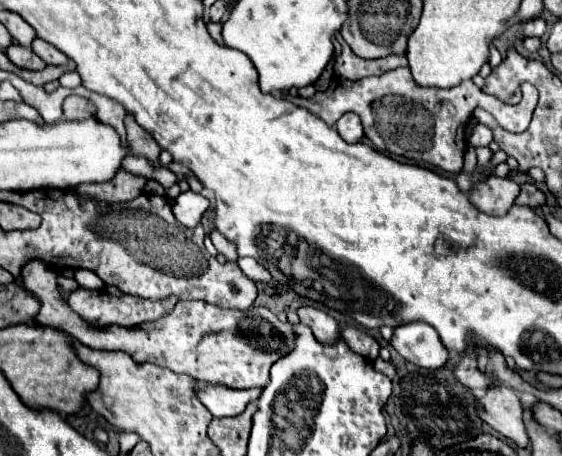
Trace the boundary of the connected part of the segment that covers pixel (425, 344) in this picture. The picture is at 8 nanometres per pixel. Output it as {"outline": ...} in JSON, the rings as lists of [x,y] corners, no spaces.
{"outline":[[[425,322],[397,326],[391,336],[391,346],[405,360],[429,370],[439,370],[449,360],[449,352],[441,344],[439,334]]]}

